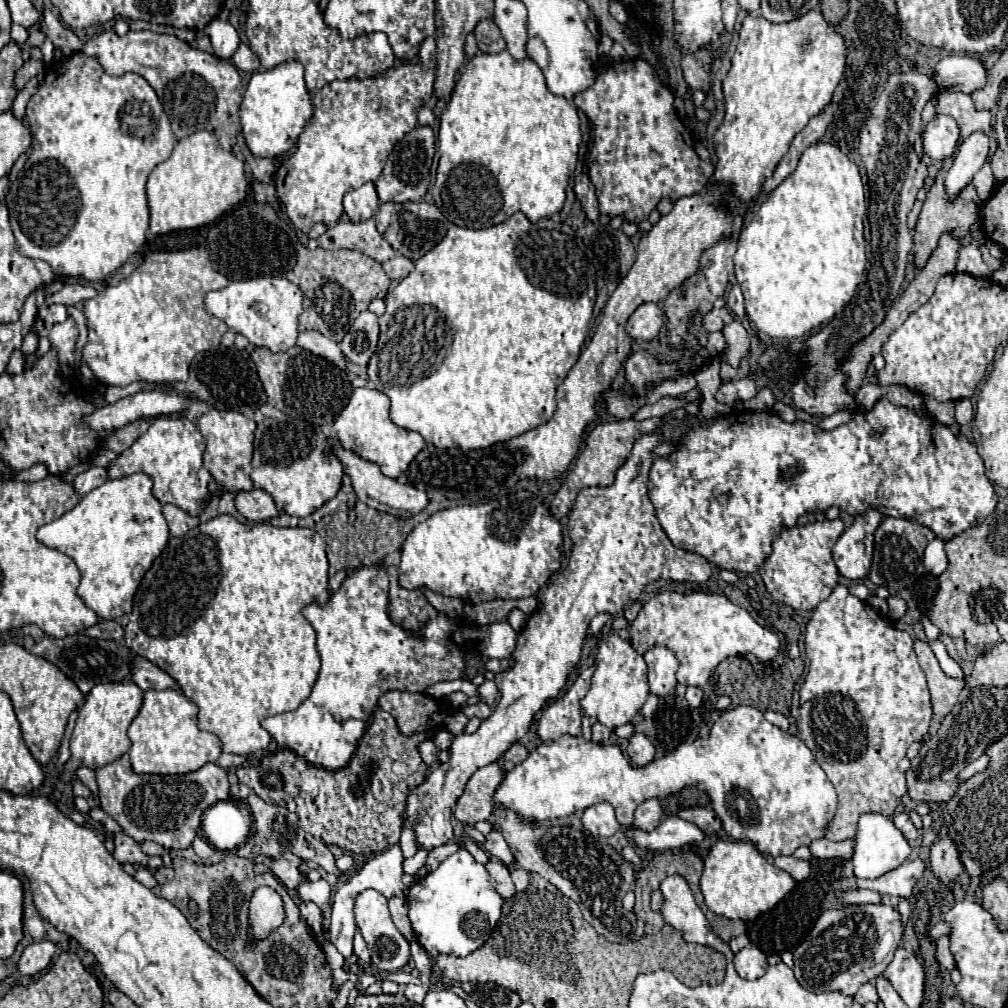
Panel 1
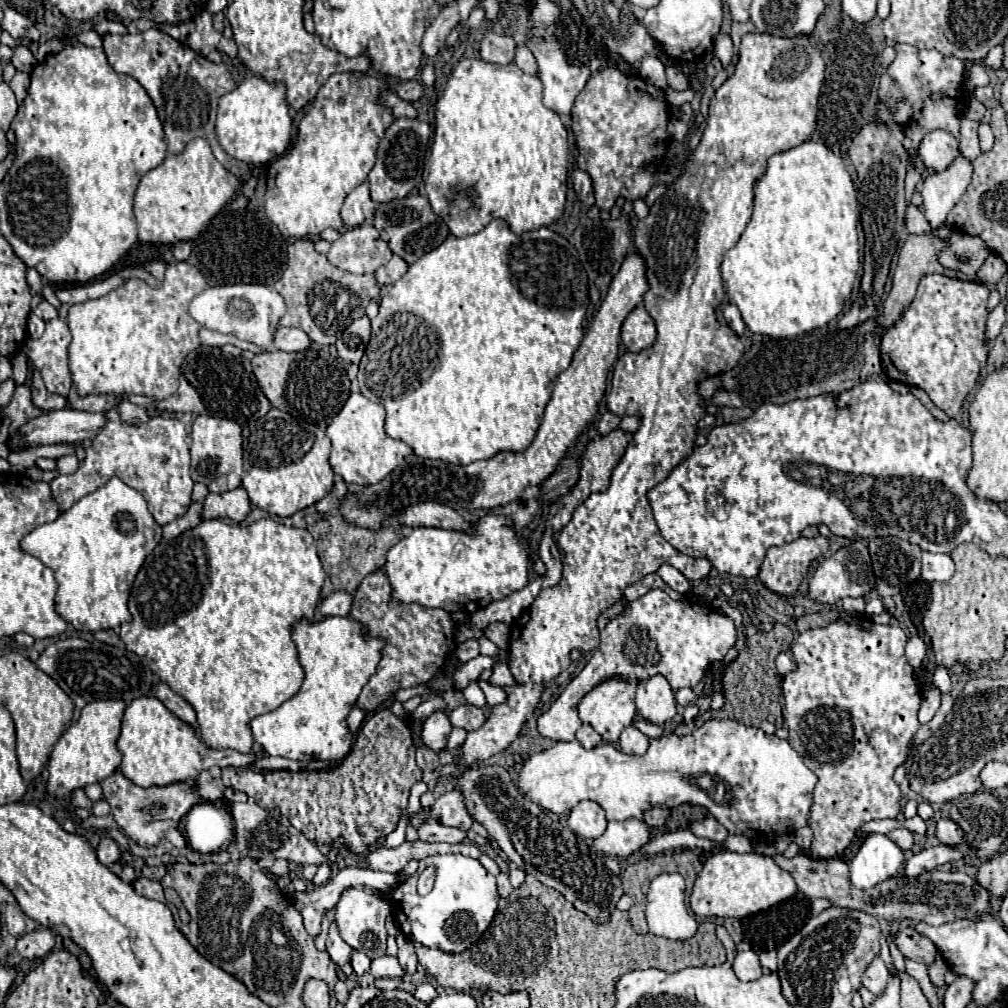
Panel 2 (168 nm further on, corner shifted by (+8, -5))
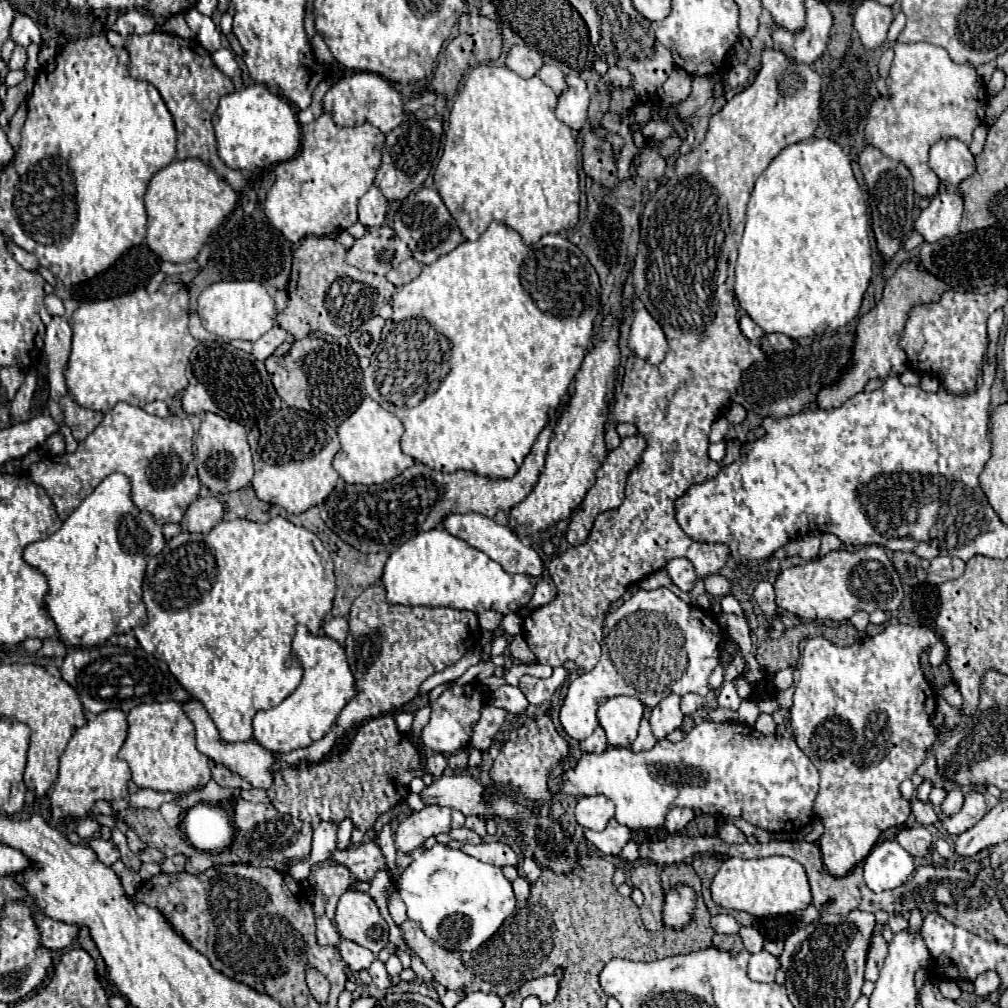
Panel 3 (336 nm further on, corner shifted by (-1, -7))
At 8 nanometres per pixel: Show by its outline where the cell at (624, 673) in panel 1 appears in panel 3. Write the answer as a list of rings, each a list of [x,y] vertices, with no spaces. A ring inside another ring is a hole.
[[[612,697],[598,709],[598,721],[614,747],[630,747],[636,739],[644,705],[636,697]]]

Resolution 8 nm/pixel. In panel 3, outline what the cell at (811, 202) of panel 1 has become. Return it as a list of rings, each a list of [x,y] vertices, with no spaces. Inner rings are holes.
[[[806,139],[786,147],[758,177],[748,203],[746,229],[736,261],[734,291],[740,307],[766,333],[784,333],[794,339],[844,327],[858,315],[872,277],[869,226],[862,191],[854,179],[850,159],[838,143]]]

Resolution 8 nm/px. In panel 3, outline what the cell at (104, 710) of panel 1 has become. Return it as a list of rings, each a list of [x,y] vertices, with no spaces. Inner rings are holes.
[[[108,709],[100,713],[94,721],[88,721],[84,727],[76,729],[66,751],[60,757],[60,771],[50,793],[52,819],[80,819],[92,811],[92,805],[98,799],[116,801],[128,795],[130,767],[126,761],[118,759],[118,751],[126,739],[128,723],[126,713],[120,709]]]

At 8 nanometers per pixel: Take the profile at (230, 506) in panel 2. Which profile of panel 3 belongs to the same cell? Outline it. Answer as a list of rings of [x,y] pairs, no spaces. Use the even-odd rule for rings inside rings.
[[[208,495],[204,499],[196,499],[186,511],[180,521],[180,527],[184,531],[198,531],[198,533],[208,533],[214,525],[218,525],[224,517],[226,505],[220,503],[214,495]]]

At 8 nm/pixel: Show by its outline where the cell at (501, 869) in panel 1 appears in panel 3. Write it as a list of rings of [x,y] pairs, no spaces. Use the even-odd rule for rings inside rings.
[[[518,877],[514,883],[514,893],[516,893],[516,899],[518,901],[526,901],[530,897],[530,881],[526,877]]]

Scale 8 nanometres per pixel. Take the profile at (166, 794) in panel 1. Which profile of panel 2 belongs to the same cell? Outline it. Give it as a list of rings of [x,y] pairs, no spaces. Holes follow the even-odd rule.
[[[117,769],[113,775],[105,777],[99,785],[103,789],[103,799],[111,805],[111,815],[115,817],[117,825],[123,829],[127,837],[131,837],[141,847],[157,847],[165,839],[167,831],[179,827],[179,821],[187,815],[191,807],[203,803],[201,795],[197,793],[195,781],[143,789],[131,783],[129,779],[125,779],[123,773]]]

